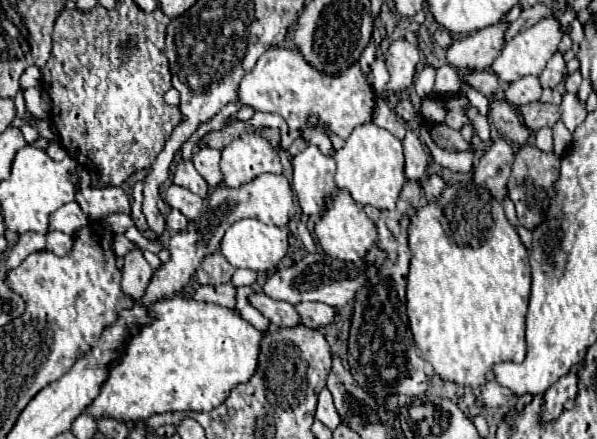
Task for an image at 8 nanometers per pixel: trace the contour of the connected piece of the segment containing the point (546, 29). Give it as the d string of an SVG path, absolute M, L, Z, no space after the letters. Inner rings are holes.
M554 17L550 19L542 19L540 23L532 25L530 29L518 33L512 41L508 41L502 49L502 53L494 59L492 63L492 73L498 75L498 79L506 81L506 83L514 83L526 75L540 75L548 63L548 59L556 53L558 49L558 43L562 39L562 31L560 31L560 25Z

